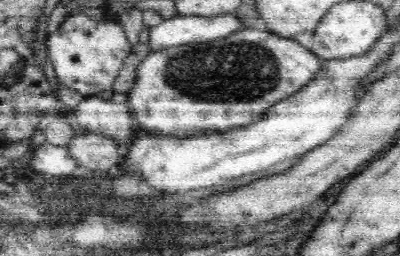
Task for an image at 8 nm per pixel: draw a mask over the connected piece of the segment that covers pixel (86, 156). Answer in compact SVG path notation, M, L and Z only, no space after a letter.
M93 133L75 135L67 149L77 159L79 167L87 168L88 172L107 170L109 173L118 166L122 156L121 146L113 139Z

